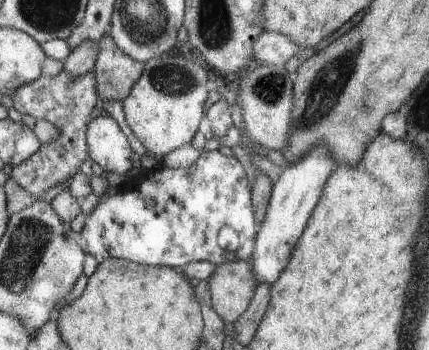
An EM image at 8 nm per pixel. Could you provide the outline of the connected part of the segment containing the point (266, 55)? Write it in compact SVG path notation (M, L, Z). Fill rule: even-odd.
M264 31L257 42L254 42L253 60L260 65L270 64L284 67L300 49L288 36L278 32Z

